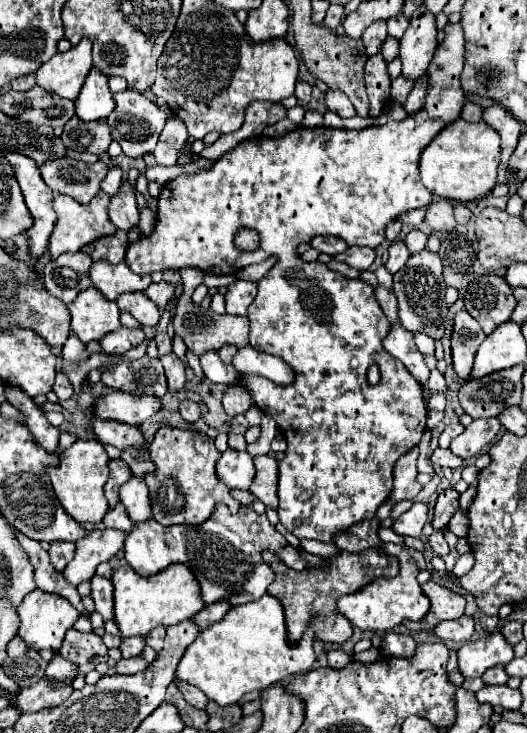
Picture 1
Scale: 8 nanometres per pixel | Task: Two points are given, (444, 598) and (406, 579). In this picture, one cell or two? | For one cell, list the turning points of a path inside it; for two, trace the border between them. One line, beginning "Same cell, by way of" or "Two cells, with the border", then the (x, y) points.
Two cells, with the border (420, 621), (424, 618), (424, 615), (428, 613), (431, 605), (428, 596), (422, 591), (421, 586)

